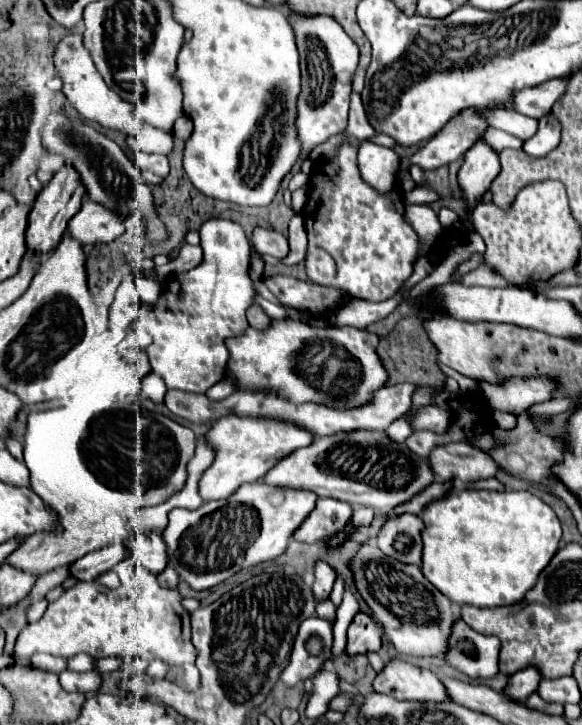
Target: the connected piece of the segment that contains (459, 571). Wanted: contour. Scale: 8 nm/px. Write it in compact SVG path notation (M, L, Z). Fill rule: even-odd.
M452 488L442 500L432 502L420 512L426 528L422 532L424 556L422 572L426 578L452 600L452 604L496 608L524 600L524 594L536 586L536 578L556 554L562 538L560 520L548 504L530 492L492 492Z

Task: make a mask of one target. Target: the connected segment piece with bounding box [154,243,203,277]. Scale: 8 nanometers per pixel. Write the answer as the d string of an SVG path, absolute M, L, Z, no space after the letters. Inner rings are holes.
M185 243L173 261L163 266L156 266L154 272L159 276L165 277L169 274L188 271L198 266L202 258L203 251L200 245L194 246Z

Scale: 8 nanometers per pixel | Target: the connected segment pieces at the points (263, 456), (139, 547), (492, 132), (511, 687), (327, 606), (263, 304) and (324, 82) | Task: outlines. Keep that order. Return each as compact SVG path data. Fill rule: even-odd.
M224 416L212 424L212 428L206 432L206 442L214 450L214 462L210 468L204 470L200 482L198 482L198 494L206 500L220 500L228 498L232 492L236 492L242 484L258 482L264 478L264 474L284 456L288 456L292 450L298 450L302 446L308 446L312 442L312 434L278 420L268 418L242 418L242 416Z
M152 532L148 536L138 534L134 536L134 544L128 546L132 550L132 556L124 560L124 564L136 566L140 562L140 566L144 566L148 572L152 574L160 574L166 568L166 548L164 542L160 538L160 532ZM160 568L160 570L158 570ZM158 570L158 572L156 572Z
M486 128L486 130L480 134L480 138L478 138L478 140L488 142L488 144L492 146L492 150L496 150L498 154L500 154L502 150L506 150L506 148L520 150L520 148L522 148L522 144L524 144L522 140L518 140L518 138L510 136L510 134L504 134L504 132L496 130L496 128Z
M524 668L516 672L514 678L508 680L504 694L508 694L508 698L518 698L518 702L524 702L528 694L536 692L538 684L540 684L540 674L534 668Z
M324 600L324 602L316 604L316 614L318 614L322 620L334 622L334 620L336 620L336 606L334 606L330 600Z
M256 294L256 298L254 298L254 304L260 306L260 308L270 316L270 318L286 318L286 316L288 316L288 314L284 312L284 308L280 308L280 306L276 306L276 304L264 300L264 298L258 296L258 294Z
M286 6L286 14L296 34L296 46L300 52L300 68L302 68L302 92L298 96L296 126L298 126L300 142L302 142L302 154L310 154L314 146L318 146L320 142L328 140L334 134L344 132L348 124L348 104L350 104L350 92L352 92L352 76L358 66L358 46L356 42L352 42L352 38L348 38L348 34L344 34L344 28L334 18L328 18L328 14L316 14L316 18L300 18L298 14L292 14L288 6Z

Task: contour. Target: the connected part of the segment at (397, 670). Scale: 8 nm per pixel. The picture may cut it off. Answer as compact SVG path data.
M390 660L376 676L372 686L376 692L394 696L398 700L450 702L448 690L444 690L442 680L434 672L416 668L402 660Z

